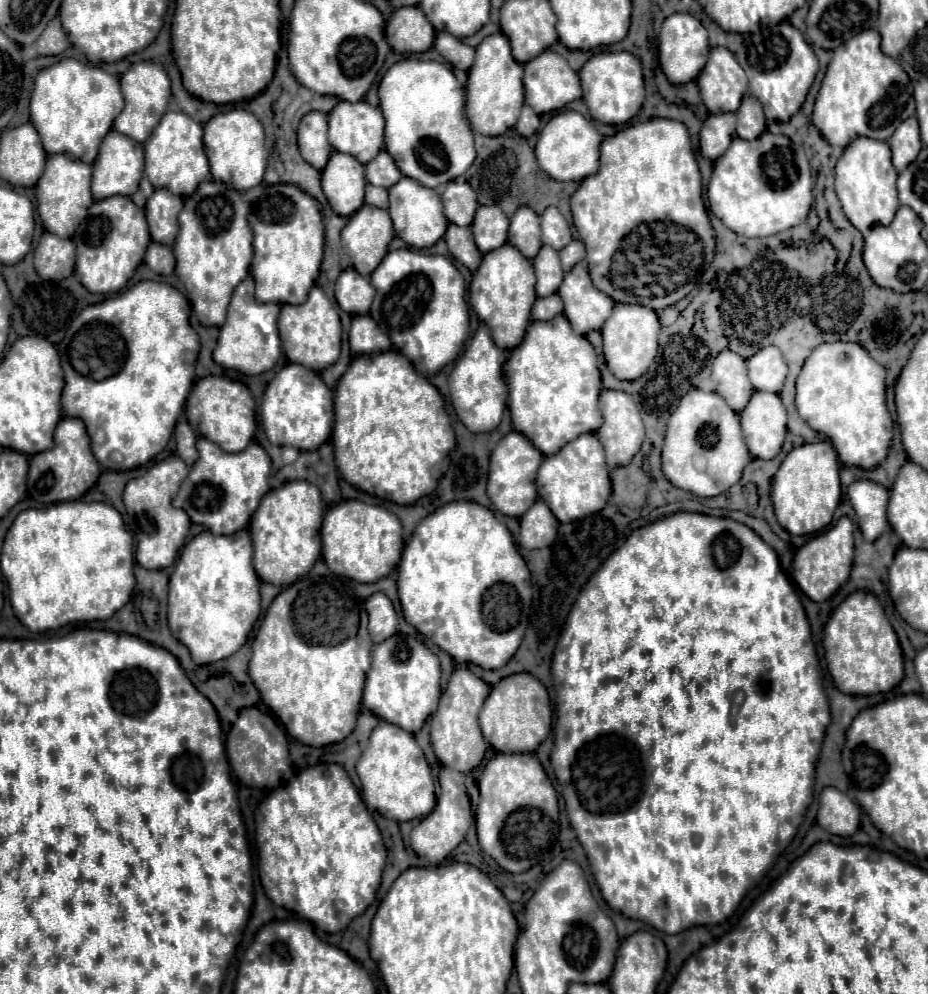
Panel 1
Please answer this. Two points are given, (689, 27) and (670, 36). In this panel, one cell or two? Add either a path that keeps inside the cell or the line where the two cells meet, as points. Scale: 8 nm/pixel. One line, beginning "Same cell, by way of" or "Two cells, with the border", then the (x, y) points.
Same cell, by way of (685, 18), (677, 21), (670, 34)

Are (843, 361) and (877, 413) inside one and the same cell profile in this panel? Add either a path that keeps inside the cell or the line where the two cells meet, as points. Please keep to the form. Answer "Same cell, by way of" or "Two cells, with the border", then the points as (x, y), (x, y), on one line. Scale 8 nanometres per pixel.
Same cell, by way of (856, 386)

